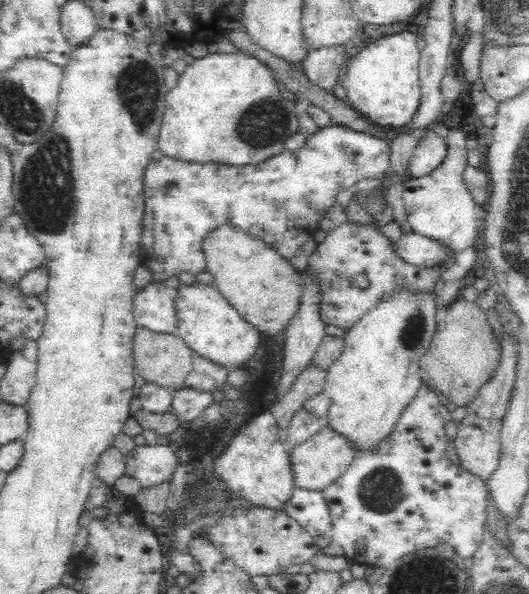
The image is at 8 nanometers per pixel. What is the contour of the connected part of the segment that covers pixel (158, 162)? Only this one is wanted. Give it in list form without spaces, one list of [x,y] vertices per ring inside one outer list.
[[[333,124],[326,125],[325,127],[320,128],[317,133],[309,136],[302,148],[298,148],[298,150],[285,149],[284,151],[256,164],[236,166],[220,162],[186,162],[185,160],[170,158],[165,155],[155,156],[146,167],[143,180],[145,192],[145,213],[143,214],[144,235],[142,236],[142,240],[140,240],[143,264],[151,271],[151,278],[154,281],[163,281],[164,278],[168,278],[168,276],[178,277],[180,272],[191,272],[196,275],[197,273],[206,270],[204,253],[202,253],[200,247],[202,247],[204,238],[207,238],[207,235],[209,234],[208,232],[214,230],[216,226],[224,224],[224,222],[231,222],[234,226],[240,226],[244,232],[249,232],[250,235],[260,238],[264,243],[275,248],[280,253],[280,256],[283,256],[289,261],[290,258],[298,252],[298,248],[302,247],[311,237],[313,238],[315,231],[320,227],[320,222],[322,222],[326,213],[332,209],[333,203],[336,201],[336,197],[342,189],[354,186],[358,180],[382,178],[382,176],[390,170],[391,138],[391,136],[387,135],[382,135],[381,138],[376,138],[366,133],[366,131],[358,132],[342,125]]]

